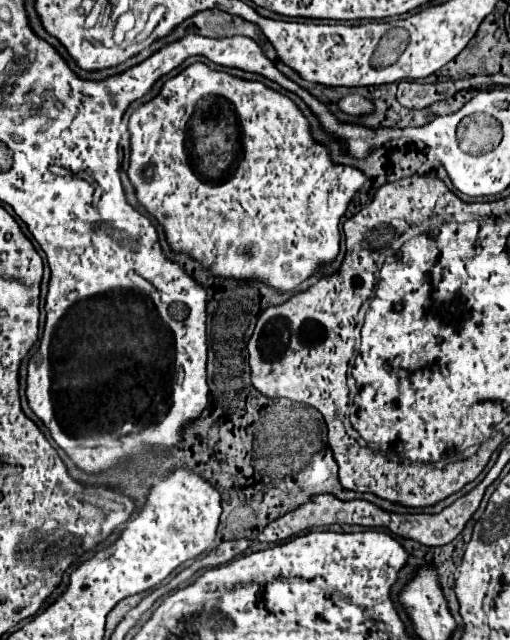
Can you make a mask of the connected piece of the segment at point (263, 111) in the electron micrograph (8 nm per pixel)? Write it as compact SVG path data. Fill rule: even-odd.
M194 62L184 72L176 74L174 78L164 82L160 92L150 102L136 108L130 114L128 132L130 132L128 178L134 186L134 190L136 190L138 204L144 206L164 226L164 236L166 236L168 246L174 252L186 254L192 260L200 262L214 276L220 276L220 278L248 278L248 280L256 280L256 282L264 284L266 288L272 288L272 290L278 290L278 292L294 290L304 280L322 272L324 266L328 266L336 260L338 250L340 250L338 222L344 216L344 212L348 210L352 198L360 192L362 184L368 180L366 174L360 172L358 168L332 162L330 148L312 138L308 118L302 114L302 110L298 110L298 106L286 94L280 94L280 92L268 88L266 84L262 84L258 80L244 80L244 78L236 78L236 76L232 76L228 72L222 72L222 70L212 70L210 66L206 66L202 62Z

